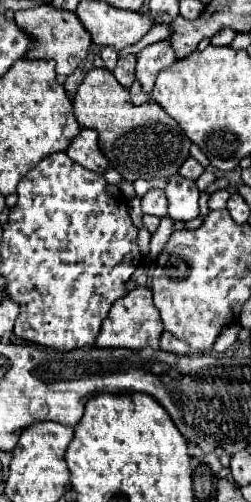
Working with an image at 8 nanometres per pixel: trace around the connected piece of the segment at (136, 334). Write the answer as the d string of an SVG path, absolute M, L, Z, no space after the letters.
M138 286L134 290L128 292L128 296L124 296L122 300L118 300L114 304L114 308L110 310L110 316L106 316L106 320L102 322L96 346L98 348L142 348L152 346L154 350L158 350L158 340L160 334L164 332L162 328L162 320L160 320L160 312L152 302L152 292L150 288Z

